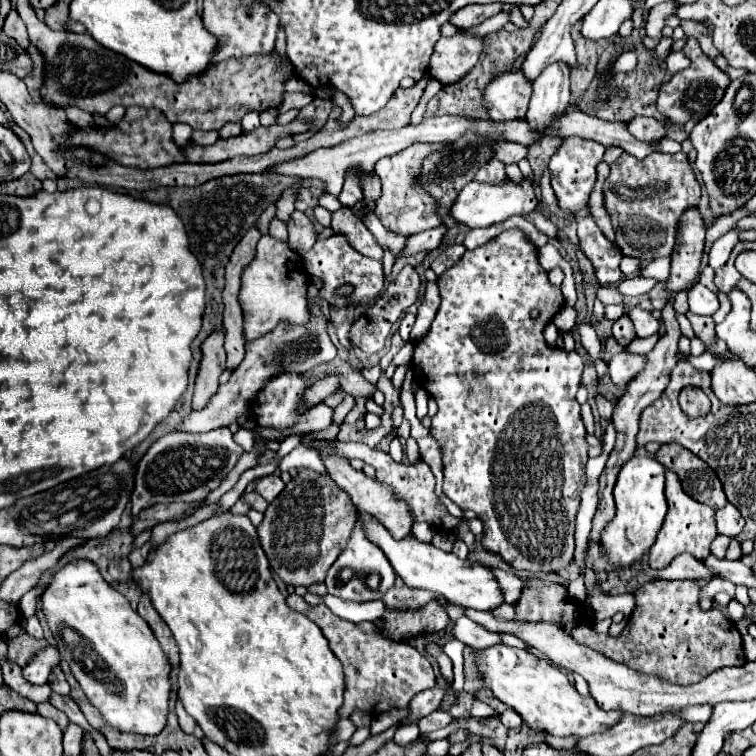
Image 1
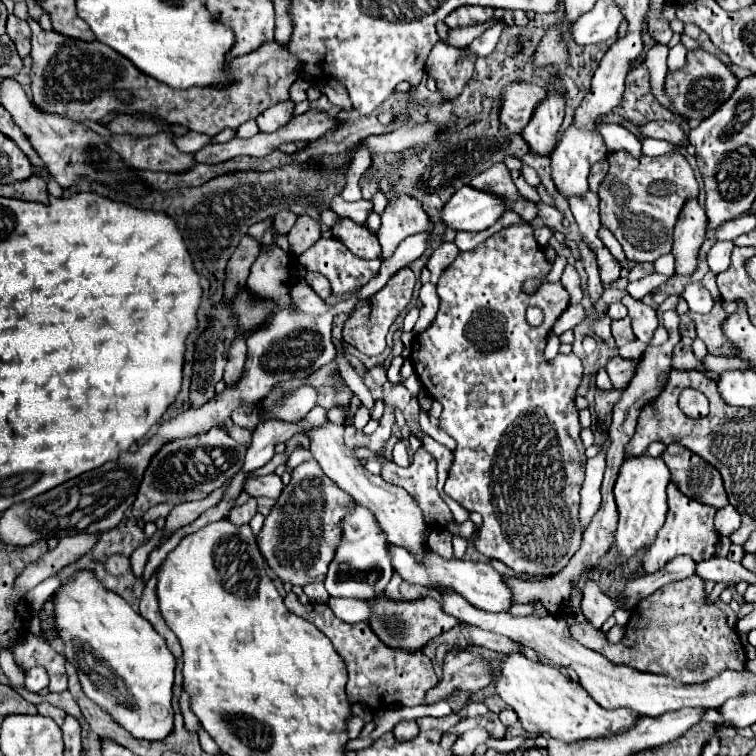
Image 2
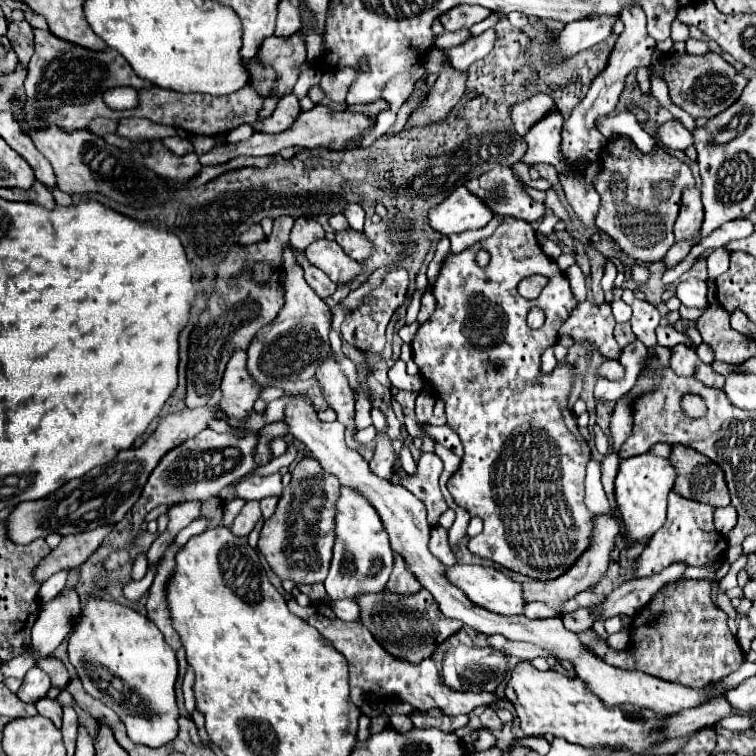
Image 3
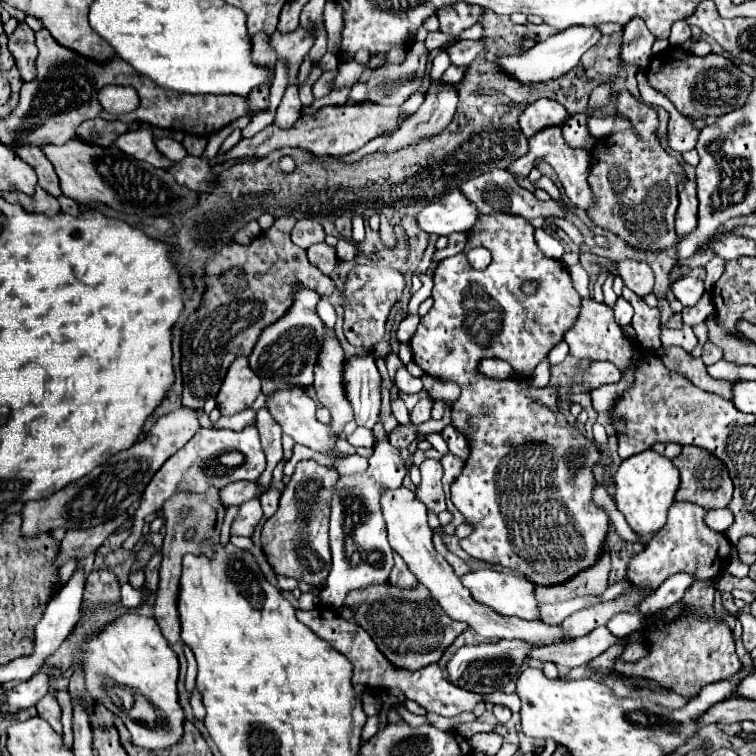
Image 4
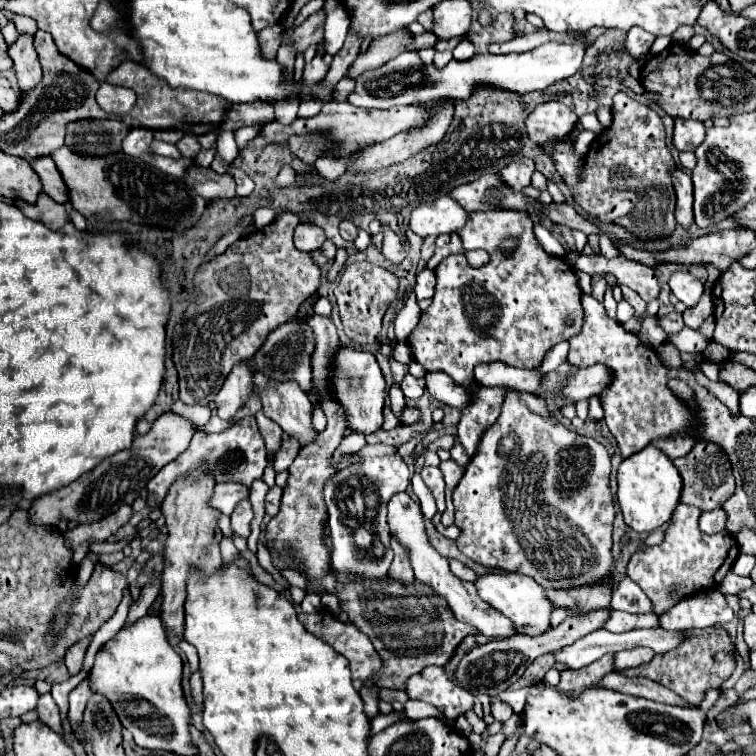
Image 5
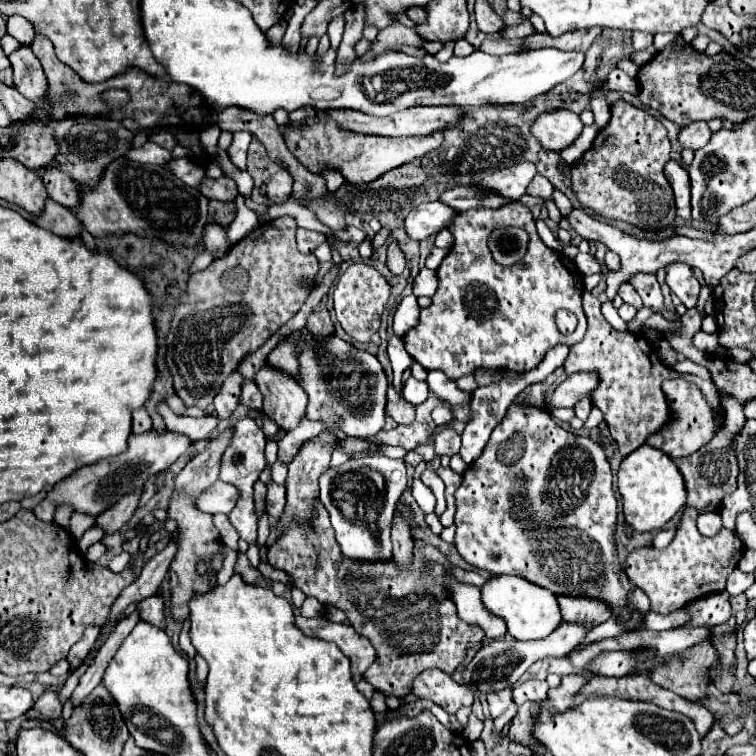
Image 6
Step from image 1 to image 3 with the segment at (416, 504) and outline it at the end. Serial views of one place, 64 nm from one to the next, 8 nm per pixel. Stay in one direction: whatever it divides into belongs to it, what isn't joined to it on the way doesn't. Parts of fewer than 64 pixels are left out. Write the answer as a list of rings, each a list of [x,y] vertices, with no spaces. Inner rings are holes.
[[[422,452],[418,458],[418,466],[414,474],[404,474],[396,470],[390,480],[392,484],[400,484],[408,488],[416,498],[420,498],[428,510],[428,524],[438,526],[440,516],[448,510],[440,486],[438,476],[442,472],[442,460],[432,452]]]

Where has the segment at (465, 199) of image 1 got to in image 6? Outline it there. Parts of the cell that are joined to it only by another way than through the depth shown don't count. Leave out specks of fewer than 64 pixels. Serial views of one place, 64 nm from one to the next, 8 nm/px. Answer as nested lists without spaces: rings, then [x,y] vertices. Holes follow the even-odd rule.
[[[436,200],[428,204],[420,204],[410,210],[406,216],[406,234],[412,240],[424,240],[428,236],[438,234],[444,228],[450,228],[452,220],[456,218],[456,210],[448,204]]]

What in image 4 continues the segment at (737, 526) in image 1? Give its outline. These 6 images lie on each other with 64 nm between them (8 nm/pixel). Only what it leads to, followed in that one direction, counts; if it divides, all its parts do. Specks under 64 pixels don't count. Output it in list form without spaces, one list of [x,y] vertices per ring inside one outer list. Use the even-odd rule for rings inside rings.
[[[720,508],[720,510],[708,510],[708,516],[706,516],[706,524],[716,530],[716,532],[726,532],[734,522],[734,514],[728,512],[728,508]]]

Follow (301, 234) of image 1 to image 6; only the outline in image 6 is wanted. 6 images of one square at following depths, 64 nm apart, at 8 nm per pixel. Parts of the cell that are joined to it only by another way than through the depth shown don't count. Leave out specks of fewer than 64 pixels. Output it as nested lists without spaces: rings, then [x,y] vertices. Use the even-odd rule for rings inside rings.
[[[298,228],[296,242],[298,242],[300,252],[312,254],[322,242],[326,242],[326,238],[324,238],[324,234],[318,234],[318,232],[312,232],[312,230],[306,230],[306,228]]]

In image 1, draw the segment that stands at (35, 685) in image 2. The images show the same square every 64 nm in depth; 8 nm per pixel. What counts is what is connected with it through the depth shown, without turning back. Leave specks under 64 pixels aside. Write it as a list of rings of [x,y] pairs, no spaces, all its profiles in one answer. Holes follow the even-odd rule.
[[[48,644],[46,648],[38,650],[34,656],[34,660],[30,664],[26,664],[22,668],[22,676],[32,682],[32,684],[46,684],[48,682],[48,676],[52,674],[54,666],[58,664],[60,656],[58,656],[58,648]]]

